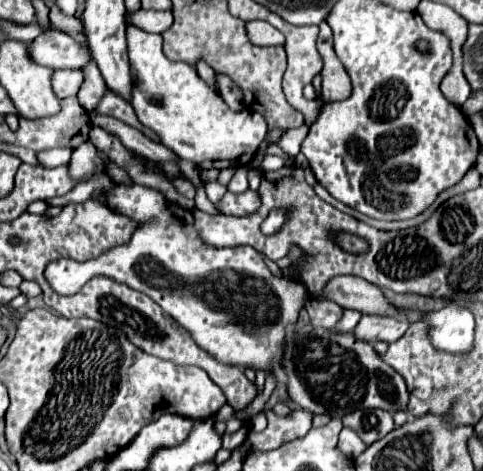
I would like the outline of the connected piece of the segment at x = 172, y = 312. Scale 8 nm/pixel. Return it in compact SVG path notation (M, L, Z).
M119 184L115 190L107 194L107 204L117 210L123 216L129 216L137 222L141 222L139 230L135 230L133 238L117 248L111 248L103 256L89 260L89 262L77 262L69 258L59 258L55 262L49 262L45 268L45 278L49 286L63 296L75 294L83 288L83 284L97 276L109 276L117 282L123 282L139 292L145 292L149 298L153 298L171 318L175 318L189 334L191 338L207 350L211 356L215 356L223 364L233 364L239 368L251 368L255 372L273 374L275 368L283 366L283 342L285 342L285 330L289 326L295 326L299 310L303 308L305 300L309 298L307 288L301 282L277 278L269 272L259 252L251 246L235 246L235 248L213 248L207 246L193 228L193 216L189 210L183 210L177 204L171 204L165 200L165 196L157 190L145 188L145 186L123 186Z

